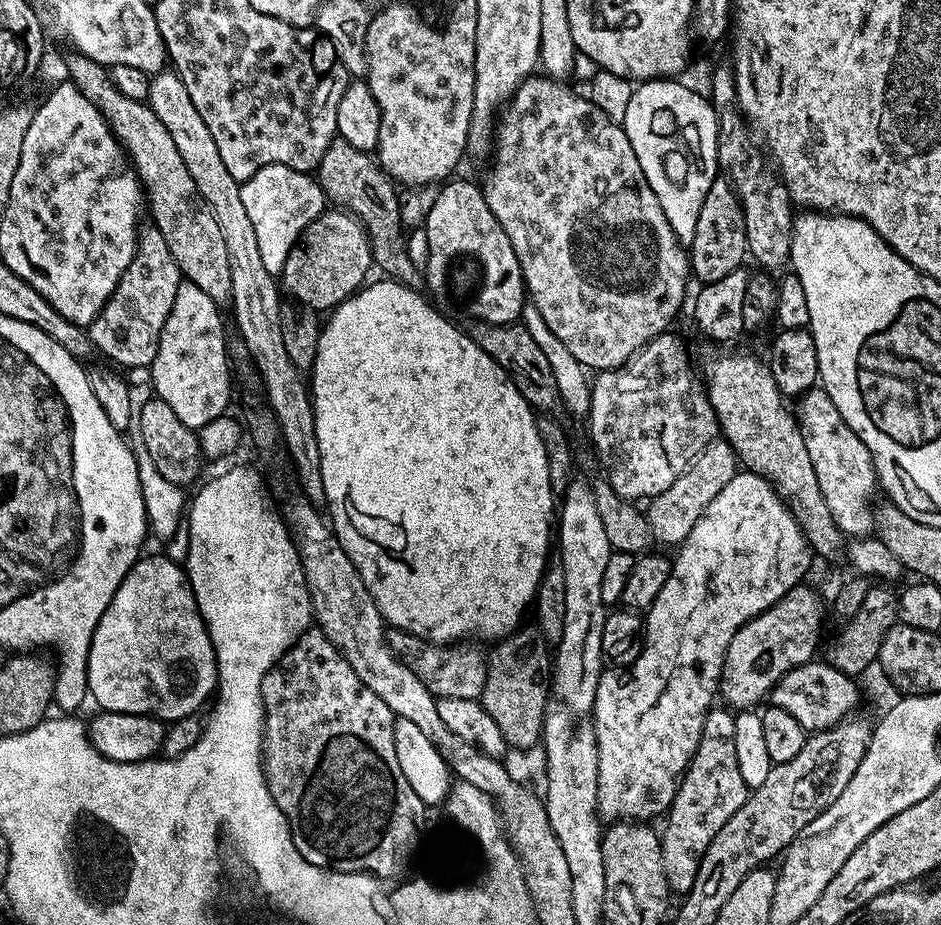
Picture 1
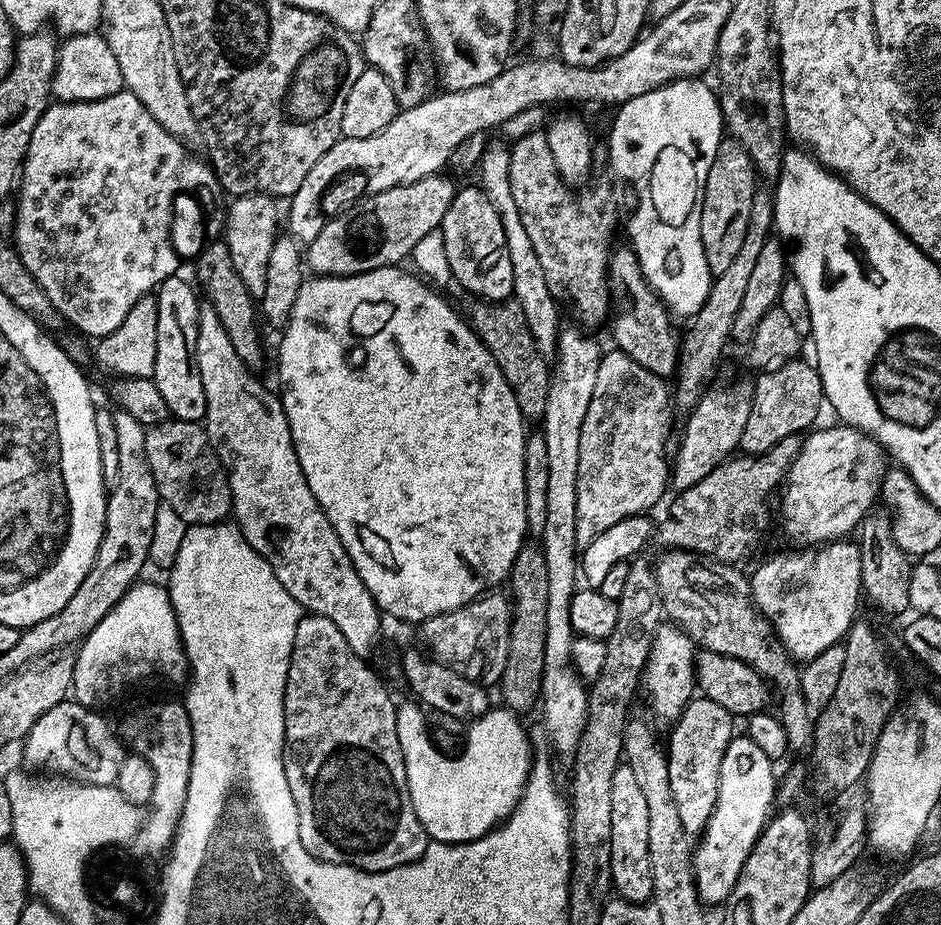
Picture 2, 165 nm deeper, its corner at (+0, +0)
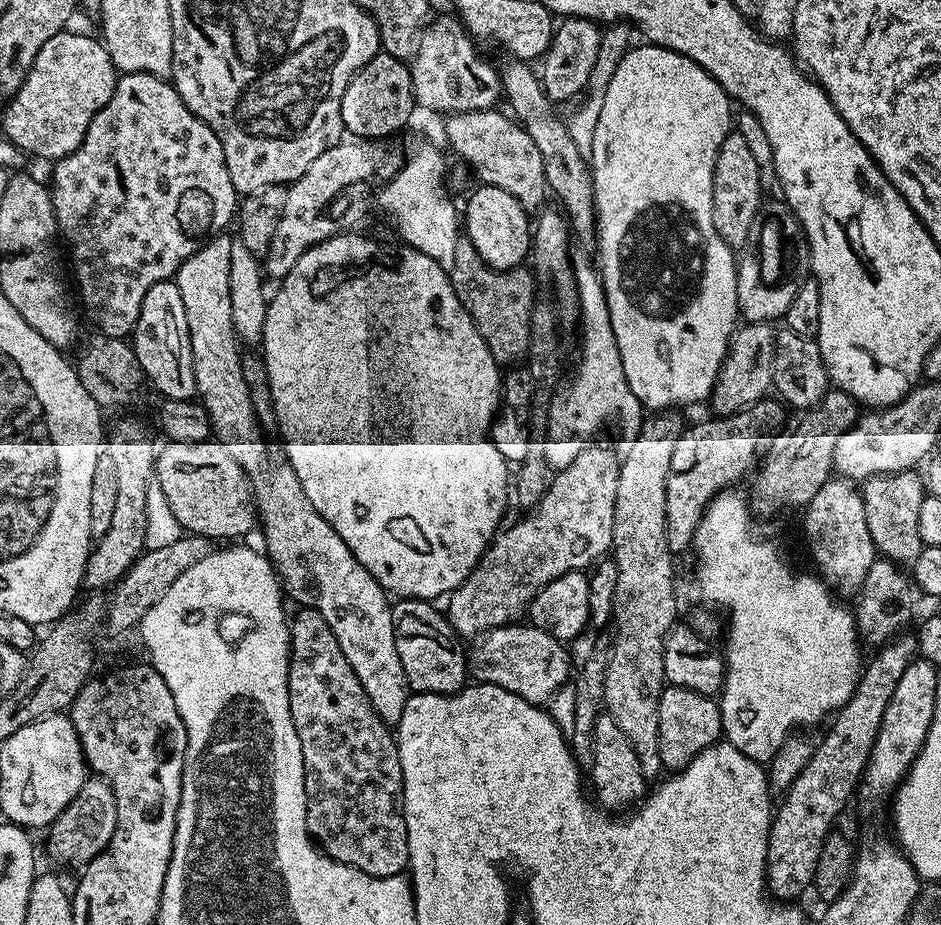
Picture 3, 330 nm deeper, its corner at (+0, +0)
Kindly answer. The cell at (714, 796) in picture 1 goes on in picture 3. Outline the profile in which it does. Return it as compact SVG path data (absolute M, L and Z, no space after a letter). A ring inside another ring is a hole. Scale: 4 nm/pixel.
M665 687L658 702L658 746L660 747L660 762L665 769L679 770L686 767L692 761L693 756L709 748L711 744L717 743L721 736L720 706L713 697L703 696L694 690L686 690L685 688Z

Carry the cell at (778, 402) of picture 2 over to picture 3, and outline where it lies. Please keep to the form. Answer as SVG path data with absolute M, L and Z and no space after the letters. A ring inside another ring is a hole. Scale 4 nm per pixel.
M765 398L757 400L751 408L743 414L726 416L717 419L713 428L707 428L704 424L696 424L685 427L680 433L677 445L674 446L674 454L670 457L670 474L666 478L666 542L668 550L673 554L679 554L693 547L696 531L704 517L713 498L719 496L729 486L736 486L736 483L748 472L748 467L756 460L764 439L771 432L776 432L784 424L785 405L776 398Z

